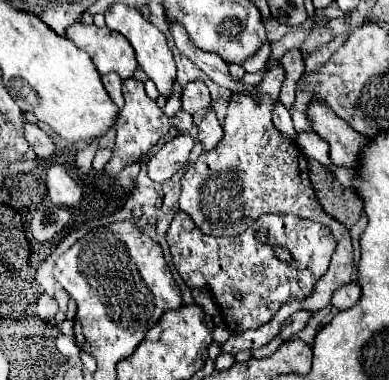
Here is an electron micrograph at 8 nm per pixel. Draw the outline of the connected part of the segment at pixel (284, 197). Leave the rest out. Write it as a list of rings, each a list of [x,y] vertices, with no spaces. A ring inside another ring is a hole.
[[[274,66],[268,70],[266,78],[258,86],[262,96],[252,98],[244,94],[236,94],[228,106],[228,114],[224,120],[224,136],[218,142],[216,148],[202,152],[200,158],[188,166],[188,170],[182,176],[182,194],[180,194],[180,210],[188,212],[194,220],[194,224],[208,236],[238,236],[242,234],[248,226],[254,224],[256,218],[264,214],[298,214],[302,218],[310,218],[314,222],[326,224],[336,242],[338,250],[332,254],[332,262],[328,272],[320,278],[316,284],[312,296],[308,296],[302,302],[288,302],[284,304],[278,314],[258,330],[246,330],[242,334],[232,334],[222,346],[212,344],[208,348],[208,358],[216,362],[222,352],[236,354],[240,350],[254,350],[264,344],[268,344],[278,332],[284,320],[298,312],[298,310],[310,310],[318,312],[320,308],[330,304],[330,298],[336,290],[346,286],[352,280],[352,270],[354,270],[354,252],[352,252],[352,242],[348,230],[324,214],[312,184],[308,180],[308,162],[306,156],[296,148],[296,142],[282,136],[278,128],[272,124],[272,106],[276,104],[280,84],[284,80],[284,68]]]

